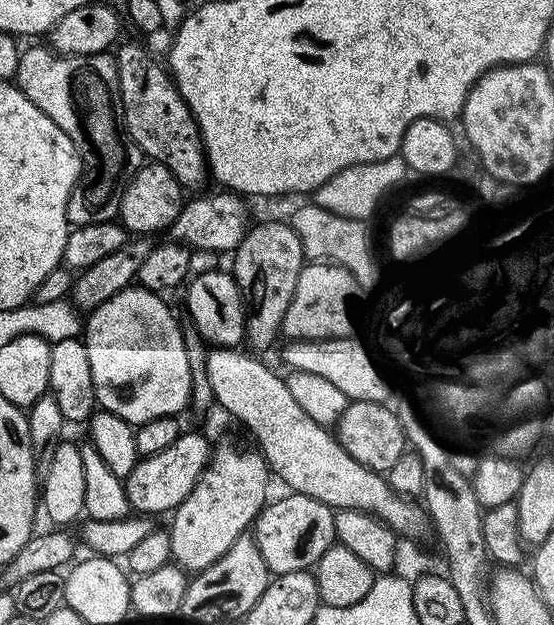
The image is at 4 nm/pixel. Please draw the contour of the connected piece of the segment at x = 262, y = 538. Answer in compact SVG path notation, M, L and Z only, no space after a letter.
M292 492L286 495L286 498L281 498L278 502L270 501L251 527L251 537L273 576L316 567L318 560L334 549L337 542L333 507L311 496Z

